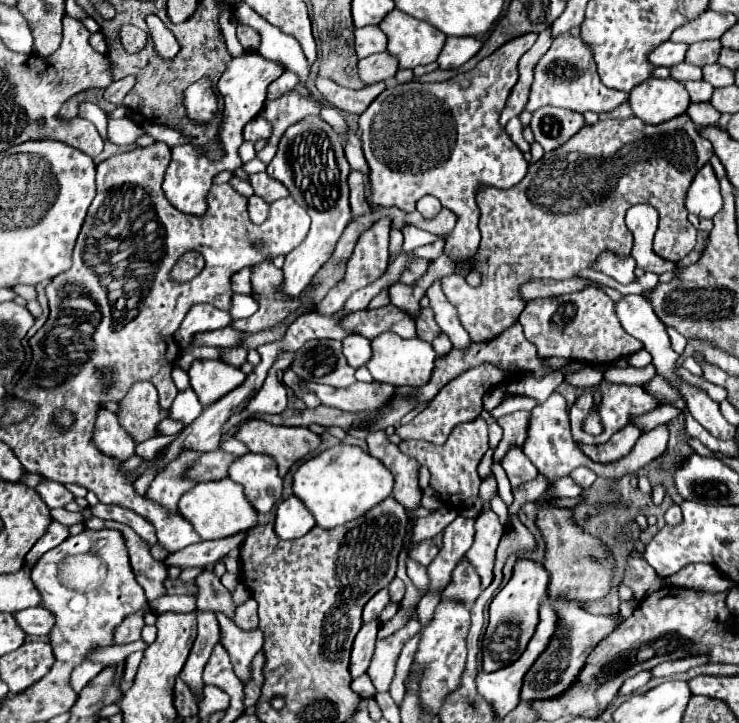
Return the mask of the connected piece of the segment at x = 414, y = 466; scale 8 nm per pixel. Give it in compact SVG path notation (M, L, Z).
M374 432L368 438L368 450L374 458L378 458L394 476L394 498L402 502L404 508L416 508L420 506L420 488L418 488L418 468L420 464L402 454L398 446L388 442L388 436L384 432Z

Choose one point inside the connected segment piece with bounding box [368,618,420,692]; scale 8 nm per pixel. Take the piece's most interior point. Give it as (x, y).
(381, 670)

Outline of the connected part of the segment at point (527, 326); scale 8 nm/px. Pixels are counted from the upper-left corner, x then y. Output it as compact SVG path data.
M584 288L574 294L530 300L520 314L520 324L524 326L524 336L538 348L542 358L564 356L590 366L604 366L644 348L642 342L622 330L614 314L614 302L598 288Z

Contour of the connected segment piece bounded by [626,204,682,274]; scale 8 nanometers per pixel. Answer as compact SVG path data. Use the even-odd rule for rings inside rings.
M638 204L632 206L626 212L626 226L634 234L634 248L632 248L632 258L636 260L636 266L642 270L650 270L656 274L662 272L674 272L680 274L682 268L666 262L664 258L658 258L652 252L652 232L658 228L658 212L652 206Z

